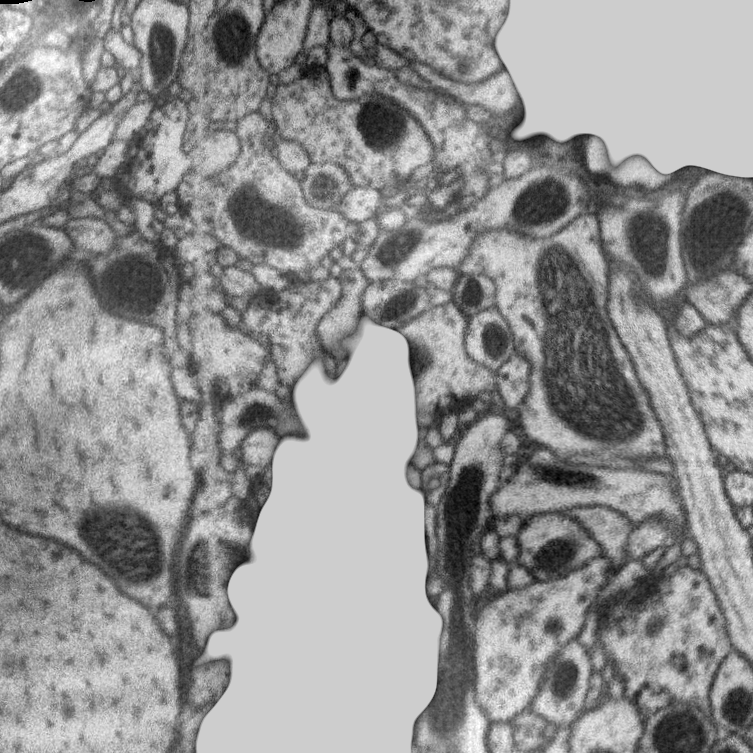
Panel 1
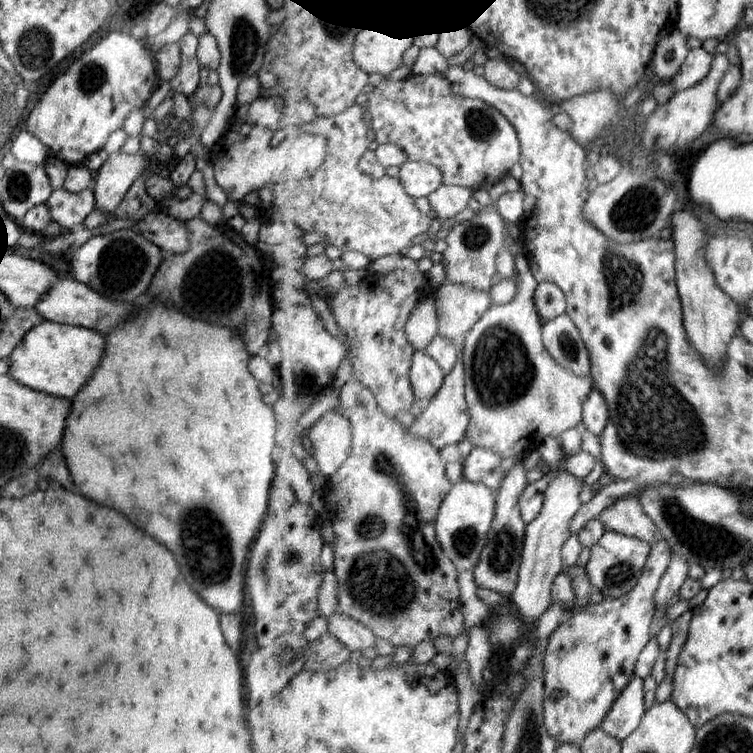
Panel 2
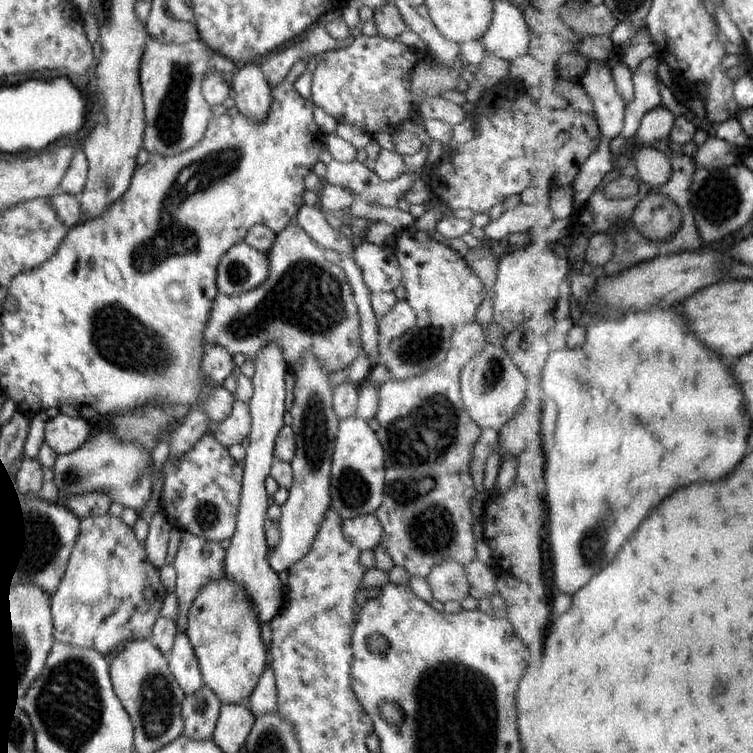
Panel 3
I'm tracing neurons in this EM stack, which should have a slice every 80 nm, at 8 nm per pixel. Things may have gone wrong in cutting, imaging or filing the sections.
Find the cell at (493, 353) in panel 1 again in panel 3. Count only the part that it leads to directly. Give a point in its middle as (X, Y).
(242, 270)

